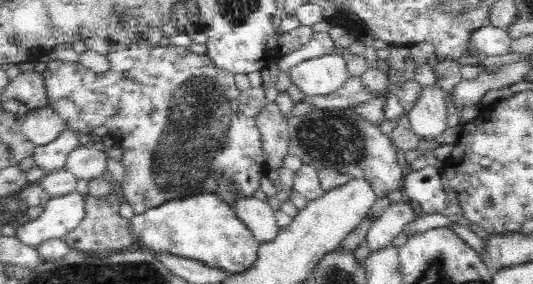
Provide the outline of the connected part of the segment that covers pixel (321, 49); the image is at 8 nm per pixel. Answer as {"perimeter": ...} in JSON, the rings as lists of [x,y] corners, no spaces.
{"perimeter":[[[313,32],[311,39],[301,49],[289,55],[281,55],[278,59],[277,66],[283,72],[289,71],[295,65],[303,63],[303,61],[333,52],[334,47],[335,44],[329,32]]]}

